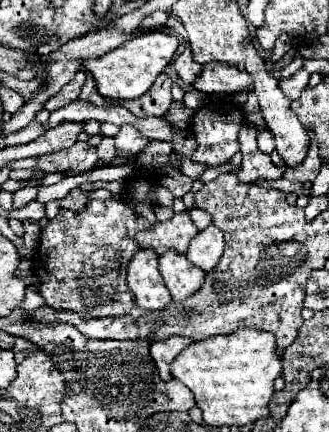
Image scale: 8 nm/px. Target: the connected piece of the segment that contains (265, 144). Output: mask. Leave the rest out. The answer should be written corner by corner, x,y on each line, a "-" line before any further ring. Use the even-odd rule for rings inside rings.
257,130
257,142
259,142
259,150
265,154
271,154
275,150
275,142
273,142
273,134
267,130

